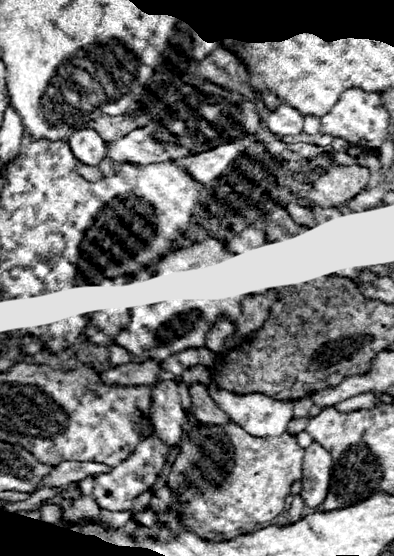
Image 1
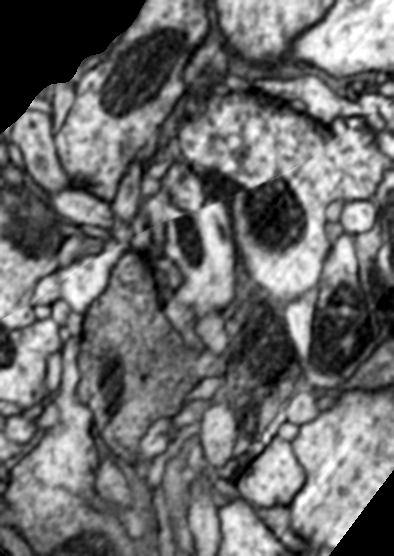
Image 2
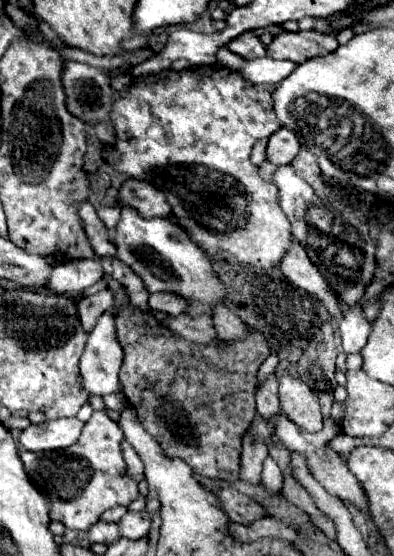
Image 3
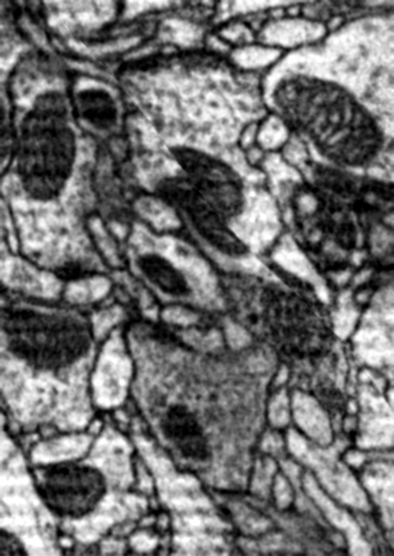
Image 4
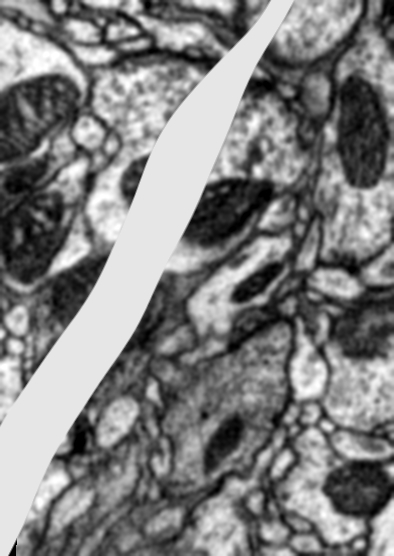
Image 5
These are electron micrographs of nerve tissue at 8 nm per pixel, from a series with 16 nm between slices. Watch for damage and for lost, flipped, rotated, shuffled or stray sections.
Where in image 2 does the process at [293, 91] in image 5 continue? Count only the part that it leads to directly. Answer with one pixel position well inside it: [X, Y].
[235, 85]

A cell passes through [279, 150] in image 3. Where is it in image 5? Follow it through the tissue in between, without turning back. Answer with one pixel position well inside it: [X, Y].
[88, 133]

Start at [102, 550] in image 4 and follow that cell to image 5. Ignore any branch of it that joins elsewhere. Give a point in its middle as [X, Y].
[305, 544]

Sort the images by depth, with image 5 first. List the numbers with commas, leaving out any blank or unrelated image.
5, 2, 1, 3, 4

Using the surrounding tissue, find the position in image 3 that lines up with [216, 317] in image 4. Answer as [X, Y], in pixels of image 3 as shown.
[205, 303]

